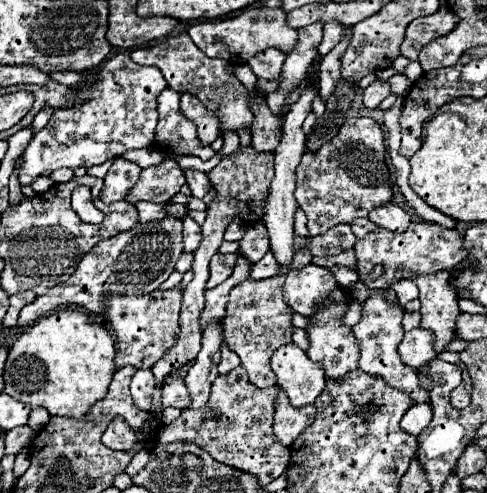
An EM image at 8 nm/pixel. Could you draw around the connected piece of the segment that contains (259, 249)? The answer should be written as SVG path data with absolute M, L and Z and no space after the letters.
M254 224L246 230L244 238L240 240L240 254L244 258L248 258L252 264L256 264L266 252L270 250L270 242L268 242L268 234L264 224Z

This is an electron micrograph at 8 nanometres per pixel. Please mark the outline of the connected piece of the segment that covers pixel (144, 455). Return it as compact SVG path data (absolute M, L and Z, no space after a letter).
M146 450L136 452L136 456L134 456L134 458L130 460L130 464L126 466L126 474L128 474L128 476L138 474L138 472L146 466L146 462L148 462L148 452L146 452Z

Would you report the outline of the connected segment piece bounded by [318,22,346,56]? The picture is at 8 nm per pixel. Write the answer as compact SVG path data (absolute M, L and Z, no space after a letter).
M326 22L326 34L322 38L322 44L318 46L318 54L326 56L342 40L344 30L346 30L346 26L342 26L338 22Z

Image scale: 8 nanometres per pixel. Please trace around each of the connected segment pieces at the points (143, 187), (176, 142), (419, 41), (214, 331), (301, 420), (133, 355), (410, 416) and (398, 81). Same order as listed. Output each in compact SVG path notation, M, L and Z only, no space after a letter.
M164 160L160 166L144 168L140 180L134 184L134 188L130 188L124 200L128 200L128 204L136 204L140 200L164 204L180 192L184 182L184 172L176 164L176 160Z
M166 88L158 98L158 128L156 128L156 144L162 144L166 150L174 154L198 156L200 160L208 160L214 156L210 146L202 146L196 134L196 126L180 112L180 94L172 88Z
M440 8L438 12L424 16L424 18L416 18L408 28L406 28L406 36L404 42L400 46L402 56L406 56L408 60L416 60L418 52L432 42L438 36L446 36L450 34L458 24L458 16L450 10L450 8Z
M222 322L210 324L202 334L202 350L186 376L186 388L190 390L192 404L190 408L202 408L210 398L210 386L218 376L220 362L220 346L222 346Z
M278 388L278 398L276 398L276 414L274 414L274 434L278 442L284 446L290 446L298 434L302 434L314 420L316 408L304 406L304 408L292 408L288 404L288 396L284 396L284 390Z
M176 286L166 292L152 292L148 296L110 296L106 300L106 318L116 334L116 370L124 366L152 368L160 356L174 346L180 332L178 316L182 304L182 290Z
M428 402L424 404L414 404L410 406L410 410L402 416L400 420L400 428L404 428L404 432L418 436L432 420L432 408Z
M396 74L396 76L392 76L392 78L388 80L388 84L390 84L390 88L392 88L392 94L402 96L402 98L408 94L408 88L412 86L410 80L408 80L404 74Z

